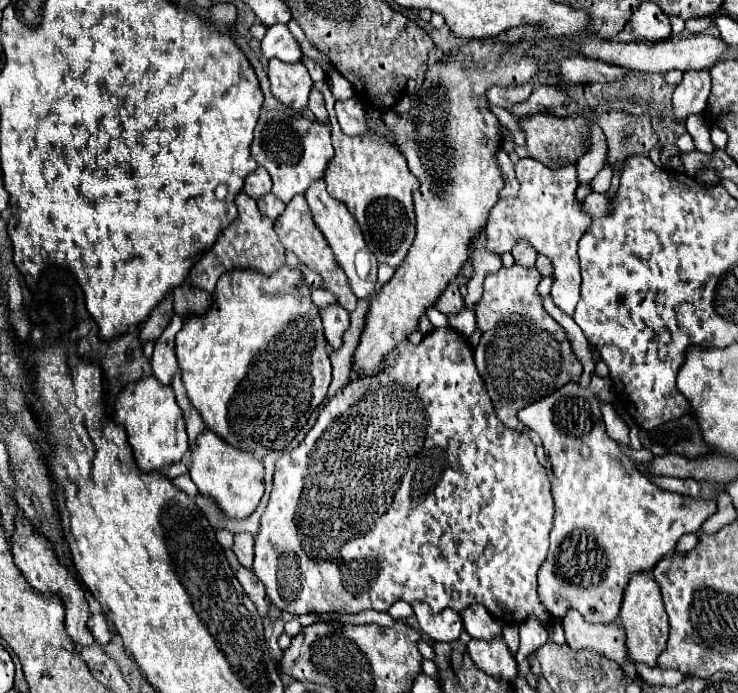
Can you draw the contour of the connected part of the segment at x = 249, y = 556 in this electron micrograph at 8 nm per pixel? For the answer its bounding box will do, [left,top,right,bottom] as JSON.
[233,533,255,569]

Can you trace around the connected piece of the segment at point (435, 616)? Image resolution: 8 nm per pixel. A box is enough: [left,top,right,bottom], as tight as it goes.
[413,603,463,643]

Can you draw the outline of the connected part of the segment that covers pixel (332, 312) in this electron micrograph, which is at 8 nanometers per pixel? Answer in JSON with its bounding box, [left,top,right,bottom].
[319,305,349,347]

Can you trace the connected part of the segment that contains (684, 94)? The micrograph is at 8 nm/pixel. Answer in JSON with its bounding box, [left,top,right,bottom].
[673,71,711,123]

